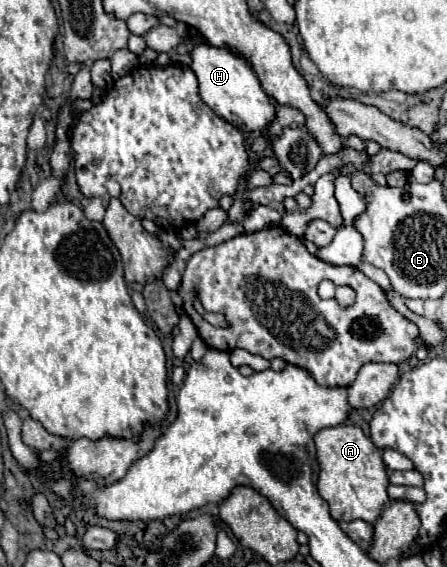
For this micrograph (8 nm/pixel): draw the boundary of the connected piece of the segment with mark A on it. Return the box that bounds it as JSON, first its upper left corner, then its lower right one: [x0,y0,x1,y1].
[315,425,389,523]

